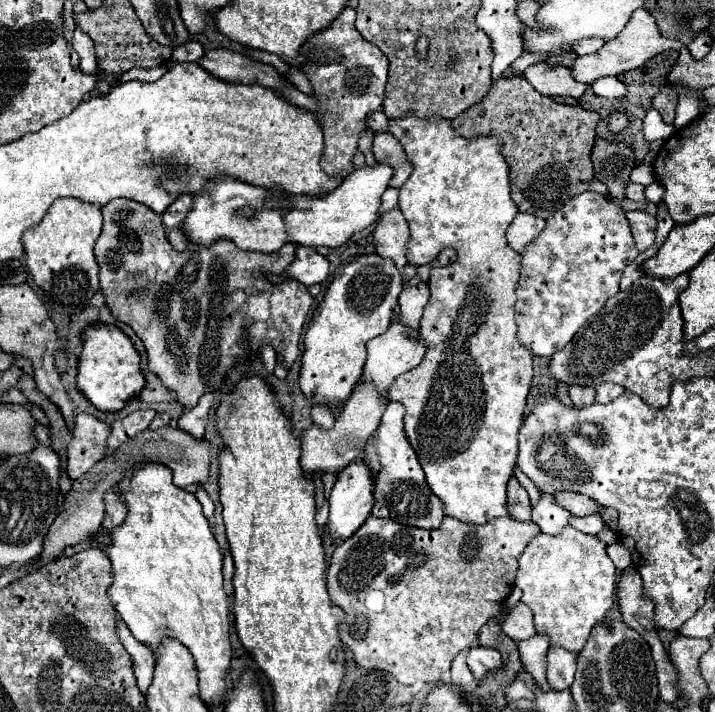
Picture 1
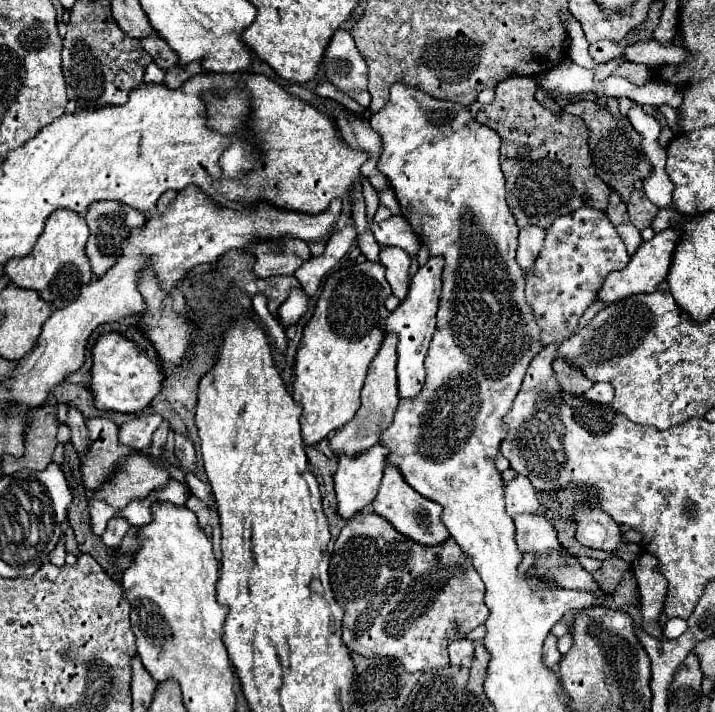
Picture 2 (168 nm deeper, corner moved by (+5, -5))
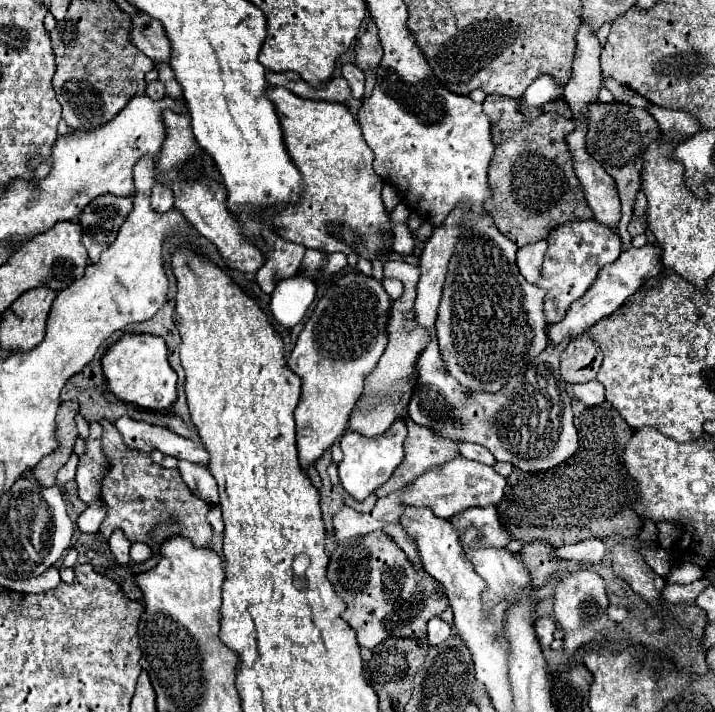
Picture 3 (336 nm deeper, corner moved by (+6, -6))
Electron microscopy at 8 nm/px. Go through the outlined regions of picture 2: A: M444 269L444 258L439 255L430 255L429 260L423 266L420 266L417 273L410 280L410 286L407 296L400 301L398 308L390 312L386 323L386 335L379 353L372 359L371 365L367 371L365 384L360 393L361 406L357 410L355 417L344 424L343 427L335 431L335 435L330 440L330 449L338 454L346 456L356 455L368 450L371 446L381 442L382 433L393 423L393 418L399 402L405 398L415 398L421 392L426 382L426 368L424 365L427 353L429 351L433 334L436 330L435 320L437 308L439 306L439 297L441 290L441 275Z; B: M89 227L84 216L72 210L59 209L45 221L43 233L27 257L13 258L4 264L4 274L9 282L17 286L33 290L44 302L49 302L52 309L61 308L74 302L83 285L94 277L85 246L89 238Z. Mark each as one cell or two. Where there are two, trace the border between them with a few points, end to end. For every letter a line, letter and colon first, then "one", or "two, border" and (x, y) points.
A: two, border (386, 333), (393, 332), (398, 340), (396, 387), (402, 398)
B: one

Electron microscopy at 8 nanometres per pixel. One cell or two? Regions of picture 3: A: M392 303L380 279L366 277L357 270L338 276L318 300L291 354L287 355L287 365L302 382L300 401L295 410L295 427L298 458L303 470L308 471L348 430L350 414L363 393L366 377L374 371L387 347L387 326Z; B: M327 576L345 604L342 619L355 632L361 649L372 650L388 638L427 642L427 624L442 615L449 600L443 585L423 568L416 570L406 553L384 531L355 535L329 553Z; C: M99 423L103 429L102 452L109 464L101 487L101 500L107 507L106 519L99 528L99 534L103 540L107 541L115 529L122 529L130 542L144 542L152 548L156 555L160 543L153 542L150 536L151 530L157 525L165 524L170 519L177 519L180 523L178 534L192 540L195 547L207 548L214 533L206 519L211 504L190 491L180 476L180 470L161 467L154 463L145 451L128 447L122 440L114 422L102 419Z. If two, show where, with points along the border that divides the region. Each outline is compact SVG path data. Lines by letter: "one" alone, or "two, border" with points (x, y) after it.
A: one
B: one
C: one

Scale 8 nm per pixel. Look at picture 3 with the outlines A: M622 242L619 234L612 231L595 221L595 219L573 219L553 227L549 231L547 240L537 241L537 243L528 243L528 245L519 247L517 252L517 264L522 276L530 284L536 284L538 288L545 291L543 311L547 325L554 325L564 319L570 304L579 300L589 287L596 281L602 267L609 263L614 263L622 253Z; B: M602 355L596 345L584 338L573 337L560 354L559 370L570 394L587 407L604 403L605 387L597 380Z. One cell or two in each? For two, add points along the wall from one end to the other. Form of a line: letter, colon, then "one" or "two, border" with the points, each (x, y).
A: two, border (547, 240), (541, 270), (536, 283)
B: two, border (596, 380), (575, 383), (568, 387)

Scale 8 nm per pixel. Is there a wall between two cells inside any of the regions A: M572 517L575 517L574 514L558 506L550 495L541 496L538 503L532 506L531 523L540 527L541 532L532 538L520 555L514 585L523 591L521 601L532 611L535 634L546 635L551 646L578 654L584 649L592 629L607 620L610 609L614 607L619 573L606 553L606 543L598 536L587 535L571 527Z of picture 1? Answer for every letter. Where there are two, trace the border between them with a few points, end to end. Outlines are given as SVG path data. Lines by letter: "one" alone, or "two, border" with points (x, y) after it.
A: two, border (569, 526), (562, 532), (553, 535), (540, 532)

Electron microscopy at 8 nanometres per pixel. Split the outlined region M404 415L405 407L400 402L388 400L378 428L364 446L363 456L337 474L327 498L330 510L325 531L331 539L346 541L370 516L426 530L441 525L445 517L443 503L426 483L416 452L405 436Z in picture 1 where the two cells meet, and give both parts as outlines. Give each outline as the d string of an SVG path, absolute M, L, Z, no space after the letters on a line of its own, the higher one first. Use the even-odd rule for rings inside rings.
M388 400L378 428L363 449L361 458L370 469L373 480L374 506L371 517L397 521L420 529L436 529L445 517L443 503L426 483L416 452L405 436L404 415L405 407L400 402Z
M358 458L337 474L334 487L327 498L329 507L328 522L325 531L331 539L346 541L360 529L364 521L371 516L374 506L373 480L366 463Z

